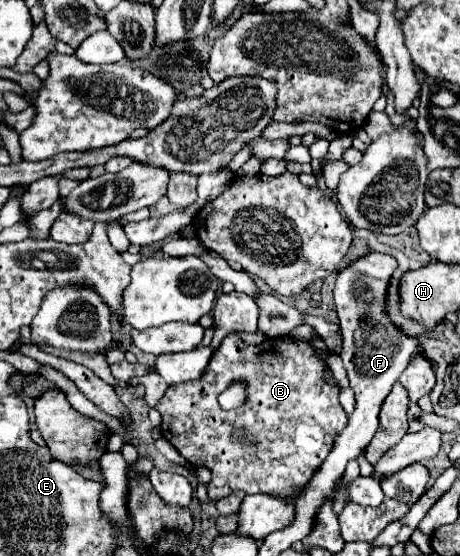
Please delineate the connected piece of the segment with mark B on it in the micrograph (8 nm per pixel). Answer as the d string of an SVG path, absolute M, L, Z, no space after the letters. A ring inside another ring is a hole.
M229 334L221 342L221 346L213 352L211 362L207 364L203 376L199 380L191 380L191 382L169 386L167 392L165 392L165 396L159 400L157 410L161 412L161 418L163 418L163 422L161 422L161 436L165 440L169 440L179 450L179 454L183 458L187 458L193 466L203 466L203 468L211 470L211 494L209 494L211 500L221 500L223 496L229 496L235 490L241 490L245 494L269 494L269 496L277 496L277 498L293 498L295 488L305 486L311 480L311 476L315 474L315 470L321 466L321 462L327 458L327 454L331 452L335 434L339 434L347 426L347 414L345 414L345 410L339 404L339 386L333 386L333 384L329 384L325 380L325 364L315 356L311 344L307 340L297 340L293 336L277 336L277 338L267 338L267 340L259 342L259 344L247 344L237 334ZM239 378L241 380L247 380L247 384L249 384L247 386L247 400L245 400L243 406L225 412L219 406L217 396L229 386L229 382L239 380Z

